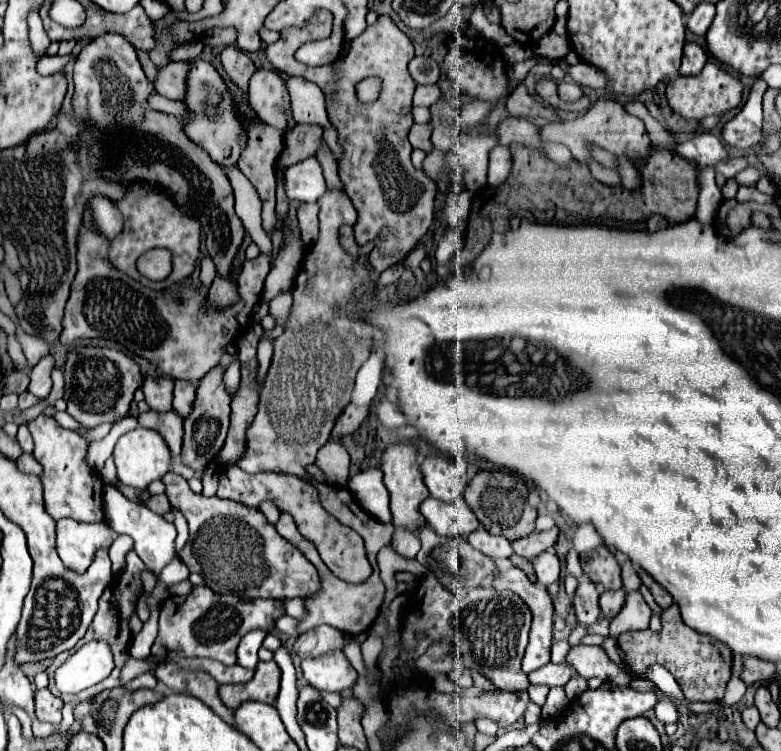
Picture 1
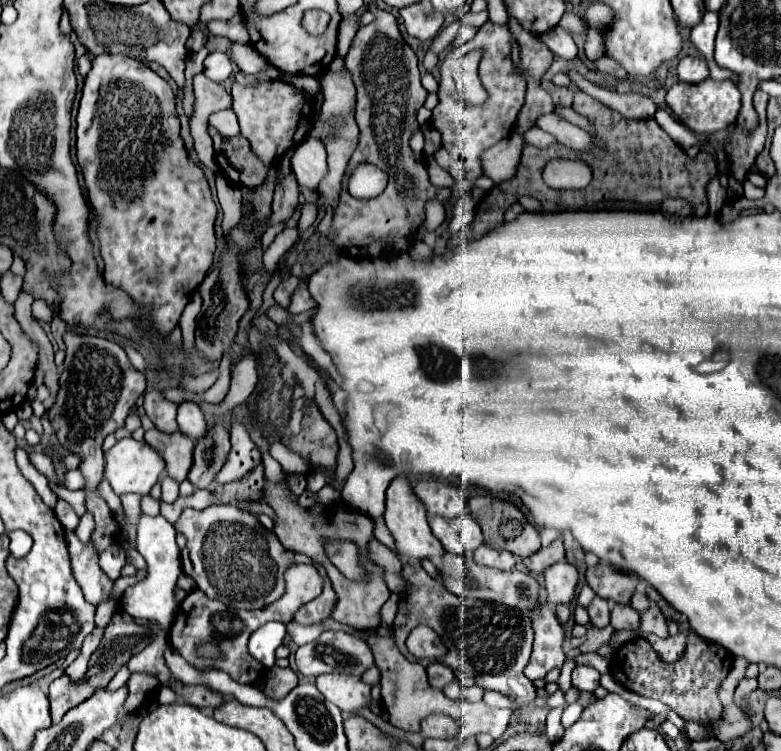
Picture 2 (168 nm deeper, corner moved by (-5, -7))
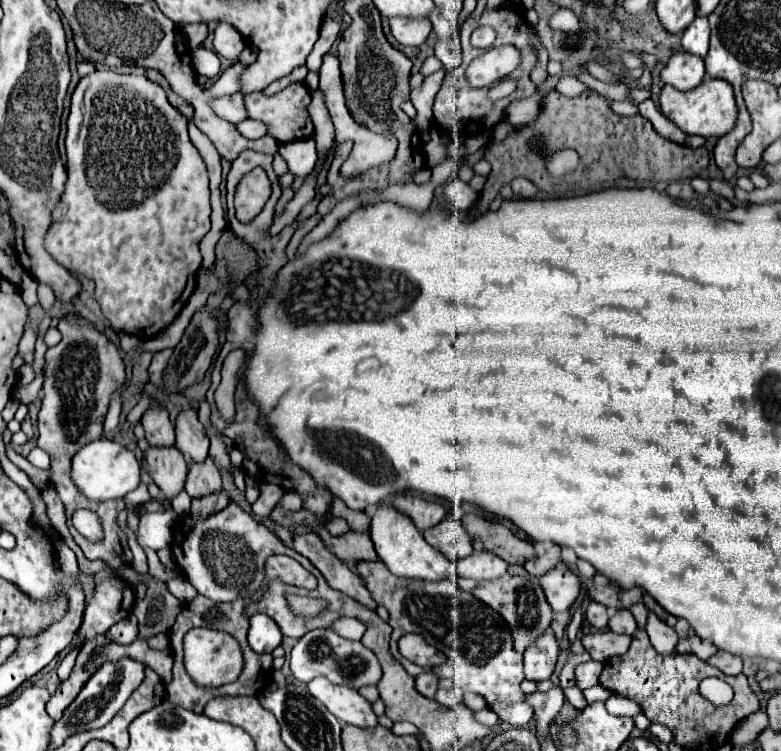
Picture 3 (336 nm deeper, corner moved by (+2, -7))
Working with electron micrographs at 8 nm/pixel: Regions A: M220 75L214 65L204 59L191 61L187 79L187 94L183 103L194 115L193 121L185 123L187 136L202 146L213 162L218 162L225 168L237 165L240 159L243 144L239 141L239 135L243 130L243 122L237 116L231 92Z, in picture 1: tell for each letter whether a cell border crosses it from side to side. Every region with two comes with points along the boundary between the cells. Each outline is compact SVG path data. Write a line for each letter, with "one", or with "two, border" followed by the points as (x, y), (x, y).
A: one

